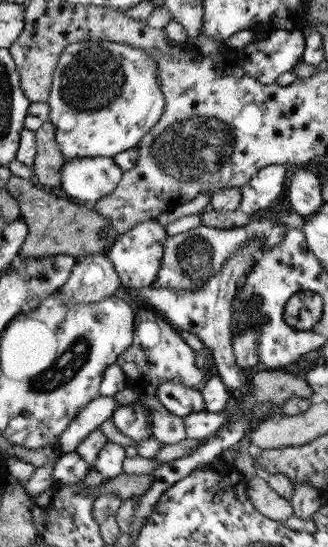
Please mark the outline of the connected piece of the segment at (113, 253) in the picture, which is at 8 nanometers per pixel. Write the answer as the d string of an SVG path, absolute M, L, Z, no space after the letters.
M157 220L135 224L131 230L118 236L107 256L118 273L123 288L135 289L153 284L162 264L163 245L167 238L166 227L161 226Z

